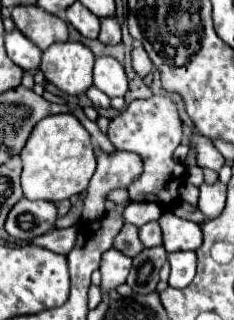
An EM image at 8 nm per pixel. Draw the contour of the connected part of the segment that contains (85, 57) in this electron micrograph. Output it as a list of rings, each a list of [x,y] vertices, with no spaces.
[[[54,43],[42,53],[40,71],[46,81],[68,95],[80,95],[92,85],[94,55],[82,43]]]

